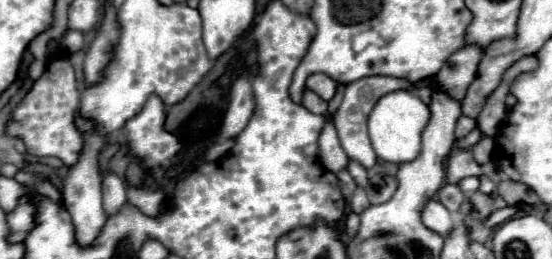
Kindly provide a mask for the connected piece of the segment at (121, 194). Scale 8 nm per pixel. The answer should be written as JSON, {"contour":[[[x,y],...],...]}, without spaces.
{"contour":[[[113,172],[105,174],[103,176],[103,208],[105,208],[105,212],[117,214],[125,202],[127,202],[125,182]]]}

